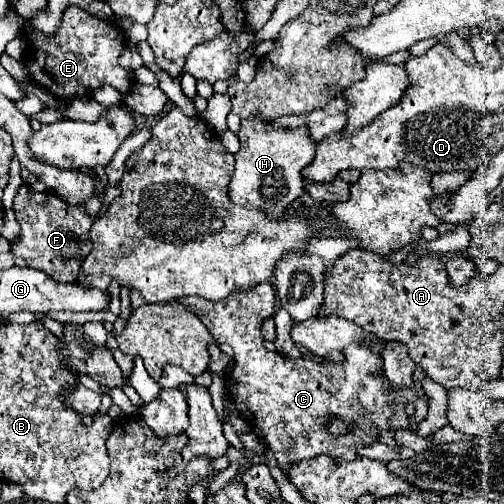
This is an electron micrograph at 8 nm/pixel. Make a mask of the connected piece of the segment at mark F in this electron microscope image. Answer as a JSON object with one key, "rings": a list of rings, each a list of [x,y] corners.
{"rings":[[[22,184],[14,198],[16,220],[22,228],[22,234],[12,242],[12,254],[22,256],[28,266],[54,274],[56,280],[74,282],[80,276],[80,266],[92,250],[90,226],[92,218],[84,206],[72,206],[56,194],[36,192],[32,186]]]}

